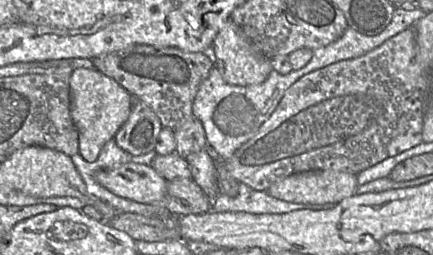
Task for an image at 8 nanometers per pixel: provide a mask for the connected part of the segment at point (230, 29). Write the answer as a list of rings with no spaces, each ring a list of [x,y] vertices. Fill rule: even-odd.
[[[231,20],[222,26],[212,45],[216,66],[227,84],[260,84],[273,71],[271,59],[261,55]]]

